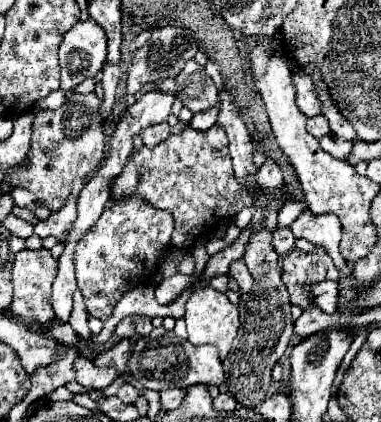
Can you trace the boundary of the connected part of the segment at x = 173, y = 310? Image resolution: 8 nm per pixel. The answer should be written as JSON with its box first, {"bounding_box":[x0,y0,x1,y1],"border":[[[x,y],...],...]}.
{"bounding_box":[152,288,192,318],"border":[[[192,288],[188,290],[188,292],[184,292],[178,300],[174,300],[172,304],[168,304],[168,306],[158,306],[158,312],[156,314],[152,314],[152,316],[162,316],[162,318],[166,318],[166,316],[172,316],[172,318],[182,318],[184,316],[184,304],[186,304],[186,298],[188,298],[188,294],[192,294]]]}

